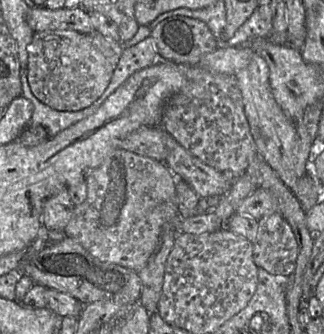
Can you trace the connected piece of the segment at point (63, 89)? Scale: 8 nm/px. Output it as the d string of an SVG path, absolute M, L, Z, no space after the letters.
M73 30L35 32L27 47L26 80L32 94L45 105L75 112L99 99L110 84L113 69L88 35Z

